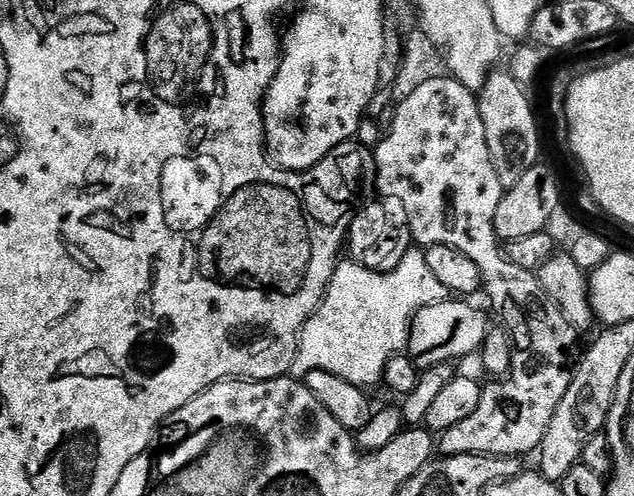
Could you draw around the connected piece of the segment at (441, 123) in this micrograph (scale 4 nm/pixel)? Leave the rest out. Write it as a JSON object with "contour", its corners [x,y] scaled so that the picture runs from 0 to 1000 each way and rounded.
{"contour":[[[710,151],[699,157],[677,159],[666,167],[655,183],[644,192],[642,200],[626,208],[625,220],[620,226],[620,240],[606,262],[604,274],[595,286],[585,308],[585,333],[595,339],[595,381],[603,399],[628,405],[636,409],[636,425],[642,425],[642,450],[645,464],[651,476],[653,488],[659,496],[675,498],[680,494],[703,494],[705,498],[718,498],[718,506],[730,506],[730,514],[737,514],[737,522],[743,522],[743,530],[749,530],[759,548],[762,569],[763,597],[771,597],[778,605],[781,621],[790,629],[790,639],[797,645],[797,655],[803,661],[800,669],[801,685],[808,694],[809,728],[804,732],[803,754],[795,764],[773,766],[773,776],[767,774],[759,788],[756,804],[756,821],[749,821],[749,829],[737,845],[730,845],[730,853],[718,853],[718,861],[711,861],[703,873],[694,875],[692,881],[692,913],[697,921],[716,921],[718,917],[743,917],[744,913],[757,913],[762,921],[822,921],[839,909],[852,907],[853,887],[856,877],[863,877],[863,861],[869,861],[869,845],[875,837],[875,829],[882,821],[882,813],[888,804],[888,796],[894,796],[894,780],[904,762],[905,730],[897,730],[897,718],[904,712],[904,694],[909,692],[913,679],[912,665],[901,659],[901,651],[894,651],[894,643],[888,643],[888,635],[882,627],[882,619],[875,619],[872,605],[856,587],[856,579],[850,571],[845,548],[839,542],[826,542],[825,538],[812,538],[812,530],[806,530],[795,508],[787,506],[787,488],[781,474],[781,423],[790,407],[793,375],[787,353],[781,353],[781,337],[771,319],[768,304],[768,280],[762,264],[762,240],[759,226],[752,214],[756,196],[751,185],[738,181],[729,167]]]}

